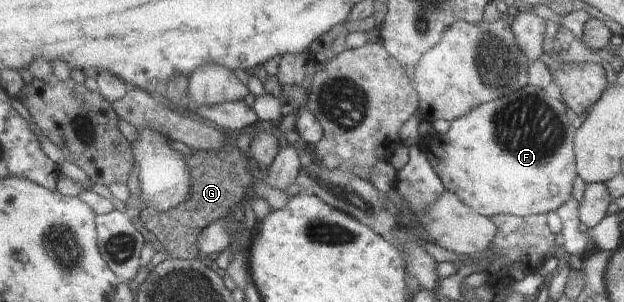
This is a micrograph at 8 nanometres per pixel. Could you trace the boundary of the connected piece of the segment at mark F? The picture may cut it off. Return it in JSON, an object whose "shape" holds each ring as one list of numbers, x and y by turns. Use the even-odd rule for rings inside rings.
{"shape":[[527,85,521,88,521,93,509,93,485,107,479,107,468,116,456,119,445,134,430,135,423,142,424,150,446,189,456,193,482,216,491,219,497,214,520,218,545,215,556,212,572,197,571,184,578,176,572,148,575,129,570,118,567,107,561,101,547,95,541,88]]}

